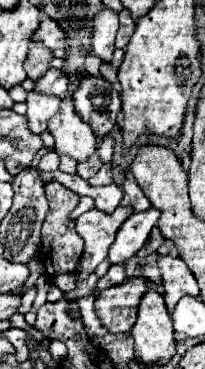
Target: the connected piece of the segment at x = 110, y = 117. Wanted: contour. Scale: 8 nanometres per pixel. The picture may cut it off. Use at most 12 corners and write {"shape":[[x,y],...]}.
{"shape":[[80,78],[76,114],[98,140],[116,126],[120,94],[106,78]]}

